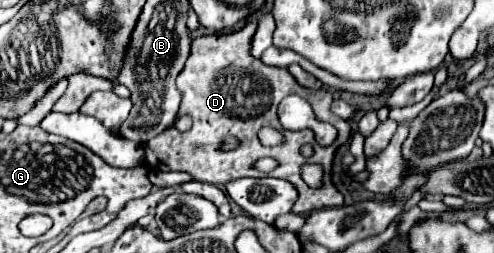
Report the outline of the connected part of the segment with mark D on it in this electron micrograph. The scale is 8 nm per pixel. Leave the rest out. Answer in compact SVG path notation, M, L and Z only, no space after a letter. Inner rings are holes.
M251 20L243 30L233 32L233 34L215 34L195 38L193 52L177 80L177 84L181 88L181 96L183 96L179 112L193 116L193 128L187 132L179 132L175 126L171 126L163 134L159 134L151 142L147 142L145 144L145 164L157 164L157 170L163 170L163 172L181 170L181 172L191 174L199 182L207 182L207 184L215 184L215 186L223 188L227 182L243 178L243 176L263 176L261 172L257 172L253 168L253 162L263 156L271 156L271 158L279 160L279 168L273 170L271 176L289 180L299 192L299 206L293 206L295 214L309 214L311 210L319 210L319 208L343 206L343 194L335 188L329 174L333 168L333 156L335 156L337 148L351 138L351 126L343 118L333 116L333 112L331 112L333 92L329 88L319 88L319 90L307 88L307 102L311 104L317 120L329 122L339 130L337 142L333 146L321 148L315 142L313 130L309 130L309 128L293 132L293 130L285 130L281 126L281 122L277 118L279 102L293 92L305 94L305 88L301 88L297 84L297 80L289 74L287 68L267 66L249 54L255 28L257 28L257 20ZM191 84L195 84L195 90L191 90ZM191 92L195 92L195 96ZM263 126L273 126L273 128L281 130L285 134L287 142L281 146L275 146L275 148L261 146L257 132ZM229 134L237 136L241 140L241 146L233 152L223 154L217 150L217 144L221 144L221 138L229 136ZM303 144L311 144L315 150L315 156L303 158L301 156ZM305 162L319 162L325 166L323 188L317 188L317 190L309 188L301 180L299 166Z

